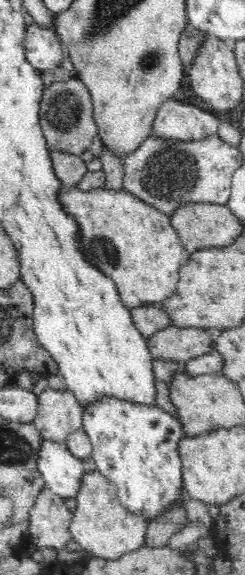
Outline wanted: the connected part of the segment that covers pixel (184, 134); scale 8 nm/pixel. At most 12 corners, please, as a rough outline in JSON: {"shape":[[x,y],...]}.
{"shape":[[168,100],[154,133],[193,141],[218,132],[221,120],[196,106]]}

